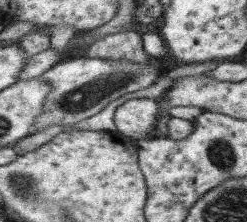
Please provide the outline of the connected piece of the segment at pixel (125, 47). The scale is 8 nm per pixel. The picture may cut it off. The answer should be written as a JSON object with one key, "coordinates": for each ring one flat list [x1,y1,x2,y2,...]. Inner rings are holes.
{"coordinates":[[134,30,115,33,92,44,82,55,106,60,132,60,140,64,150,64,145,51,143,34]]}

